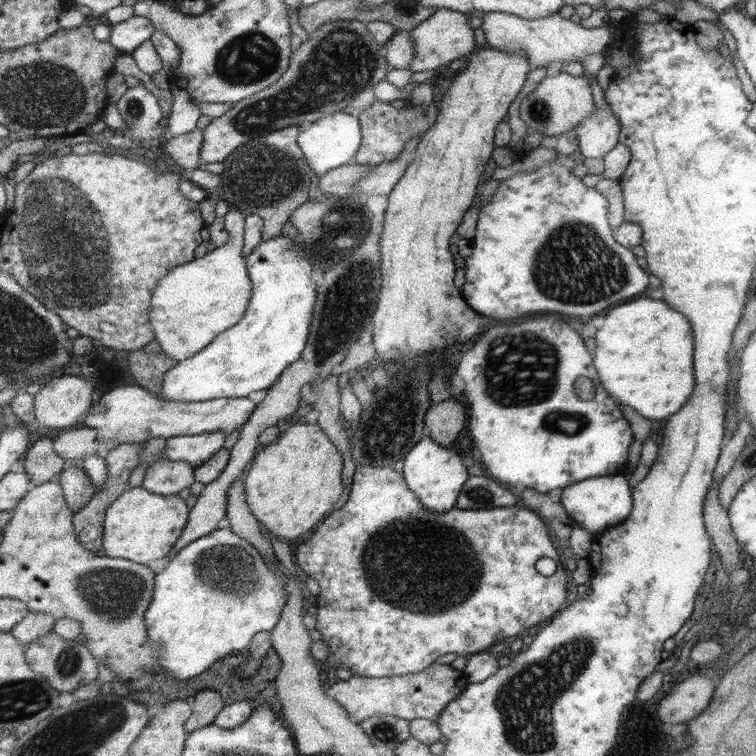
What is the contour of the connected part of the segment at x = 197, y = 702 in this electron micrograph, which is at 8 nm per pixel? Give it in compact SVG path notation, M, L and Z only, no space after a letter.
M202 690L200 694L194 694L194 696L193 711L185 724L188 734L192 734L192 730L198 730L198 728L213 724L216 714L218 714L225 705L218 692Z

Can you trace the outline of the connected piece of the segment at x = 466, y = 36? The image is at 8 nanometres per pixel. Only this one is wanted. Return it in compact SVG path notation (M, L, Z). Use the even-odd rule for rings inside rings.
M438 9L427 20L424 20L416 29L411 31L413 41L414 57L410 63L410 70L424 72L425 70L436 70L452 60L458 60L458 56L470 56L474 50L474 30L470 28L467 16L449 9Z

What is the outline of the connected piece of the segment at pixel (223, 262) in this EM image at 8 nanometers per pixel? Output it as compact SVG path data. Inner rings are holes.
M230 210L224 222L230 239L216 248L216 254L222 258L195 258L174 268L154 289L150 324L162 350L174 360L184 361L200 353L220 333L237 325L252 301L253 282L246 272L244 258L240 258L242 246L245 246L245 216Z

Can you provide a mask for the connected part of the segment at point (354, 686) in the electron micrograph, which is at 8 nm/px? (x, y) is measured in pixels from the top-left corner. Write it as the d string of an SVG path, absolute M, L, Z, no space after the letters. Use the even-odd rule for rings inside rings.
M433 663L428 669L419 673L396 675L393 677L370 678L353 676L348 680L340 680L332 685L329 697L341 703L349 717L355 723L378 715L390 715L410 722L415 718L426 718L436 721L441 712L456 697L465 692L469 679L463 671L451 665Z

